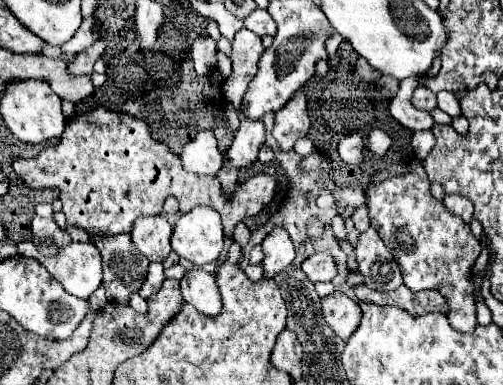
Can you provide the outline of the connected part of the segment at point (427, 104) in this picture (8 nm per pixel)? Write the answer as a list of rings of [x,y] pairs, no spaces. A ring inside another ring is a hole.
[[[418,86],[418,88],[414,90],[410,102],[412,102],[418,110],[426,110],[426,112],[430,112],[430,110],[436,108],[436,94],[430,92],[430,90],[424,88],[424,86]]]

